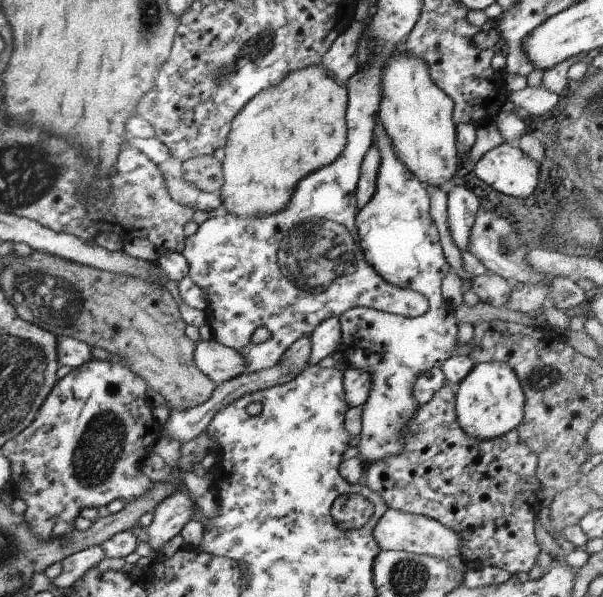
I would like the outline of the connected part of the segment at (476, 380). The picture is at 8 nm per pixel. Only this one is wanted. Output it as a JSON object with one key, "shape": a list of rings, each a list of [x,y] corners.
{"shape":[[[499,362],[475,363],[459,382],[455,394],[455,415],[464,434],[480,440],[505,435],[520,424],[524,410],[524,393],[514,371]]]}

